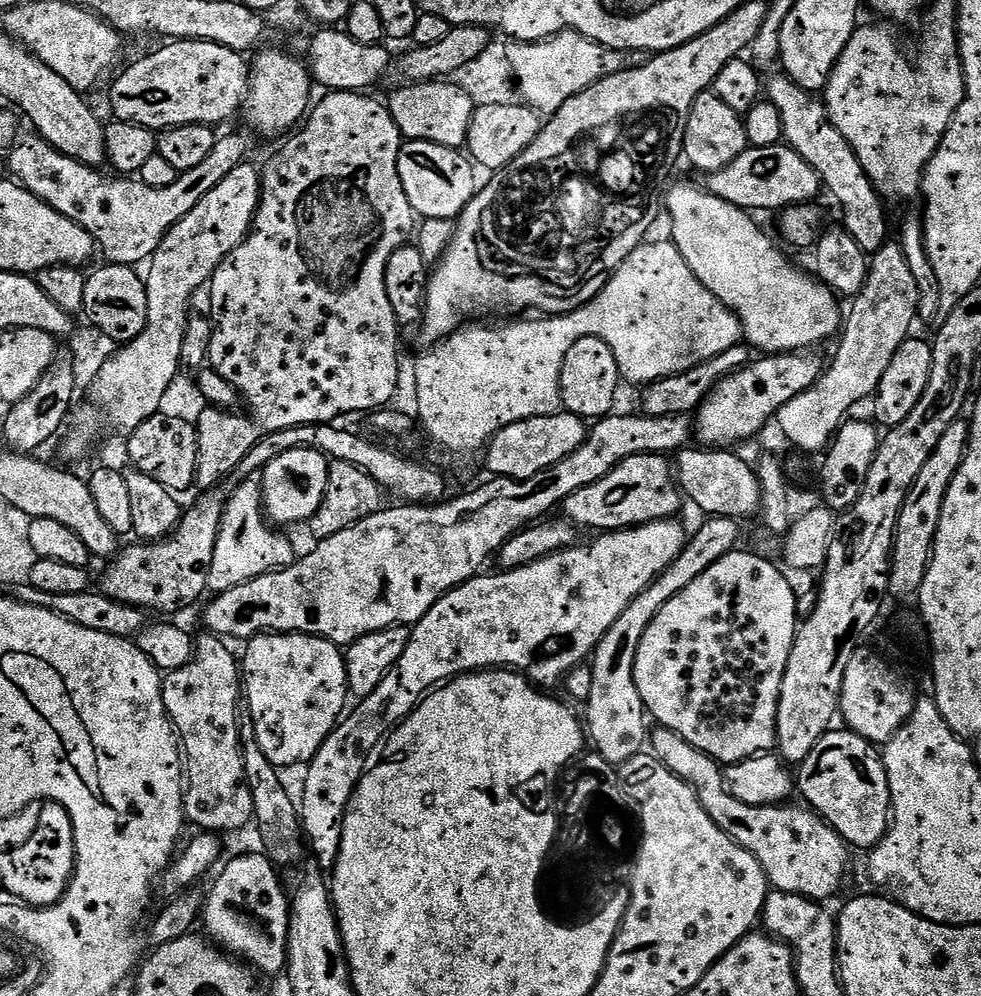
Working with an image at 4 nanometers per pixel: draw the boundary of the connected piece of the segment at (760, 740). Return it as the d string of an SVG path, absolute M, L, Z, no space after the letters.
M737 550L718 558L710 570L698 574L682 594L677 594L658 610L658 618L650 622L646 634L642 634L642 642L638 646L638 654L634 662L634 682L638 686L638 694L642 698L647 715L659 727L674 730L690 746L702 750L710 758L714 758L721 766L737 764L743 760L748 760L751 756L768 754L776 747L776 715L778 714L778 702L780 701L780 691L782 690L782 678L786 674L786 666L790 658L792 643L796 637L798 627L798 616L796 620L796 592L792 589L792 584L771 564L771 559L752 552Z

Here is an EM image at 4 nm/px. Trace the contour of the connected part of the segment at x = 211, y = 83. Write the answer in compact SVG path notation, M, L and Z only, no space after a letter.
M173 40L163 45L157 52L141 58L132 64L112 84L112 112L117 121L137 124L143 128L163 130L183 124L207 124L220 126L223 120L241 111L244 98L248 94L249 63L239 52L214 42L201 40Z

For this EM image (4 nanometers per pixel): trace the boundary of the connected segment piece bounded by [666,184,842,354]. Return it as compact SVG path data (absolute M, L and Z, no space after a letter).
M676 184L671 188L672 185L666 192L666 211L674 222L671 243L676 245L682 258L686 258L686 266L694 270L698 282L740 319L740 325L744 327L743 339L753 349L761 348L764 354L803 352L815 349L819 340L828 340L841 331L841 301L837 293L815 275L807 276L798 265L791 264L783 250L748 217L751 215L745 209L712 196L697 185L695 188L692 184Z

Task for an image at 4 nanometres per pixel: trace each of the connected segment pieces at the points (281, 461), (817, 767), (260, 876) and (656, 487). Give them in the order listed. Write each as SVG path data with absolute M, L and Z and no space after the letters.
M295 448L270 461L258 480L263 489L263 509L267 519L276 526L311 520L326 494L329 463L328 457L316 448Z
M829 730L824 737L810 750L810 754L798 766L798 792L804 795L803 803L820 816L837 832L853 849L871 850L880 843L888 833L892 795L888 785L888 775L884 769L884 757L881 749L866 738L851 730L836 732Z
M256 852L236 856L219 869L220 877L213 882L212 889L207 889L204 898L202 928L204 924L203 931L223 951L243 960L265 977L276 976L285 971L288 963L290 896L280 885L281 873L276 865Z
M642 454L626 458L606 478L574 490L564 499L563 519L571 522L577 529L597 528L597 533L615 532L621 528L637 528L640 524L653 524L656 520L670 520L677 515L682 493L676 483L674 468L667 464L664 456Z

